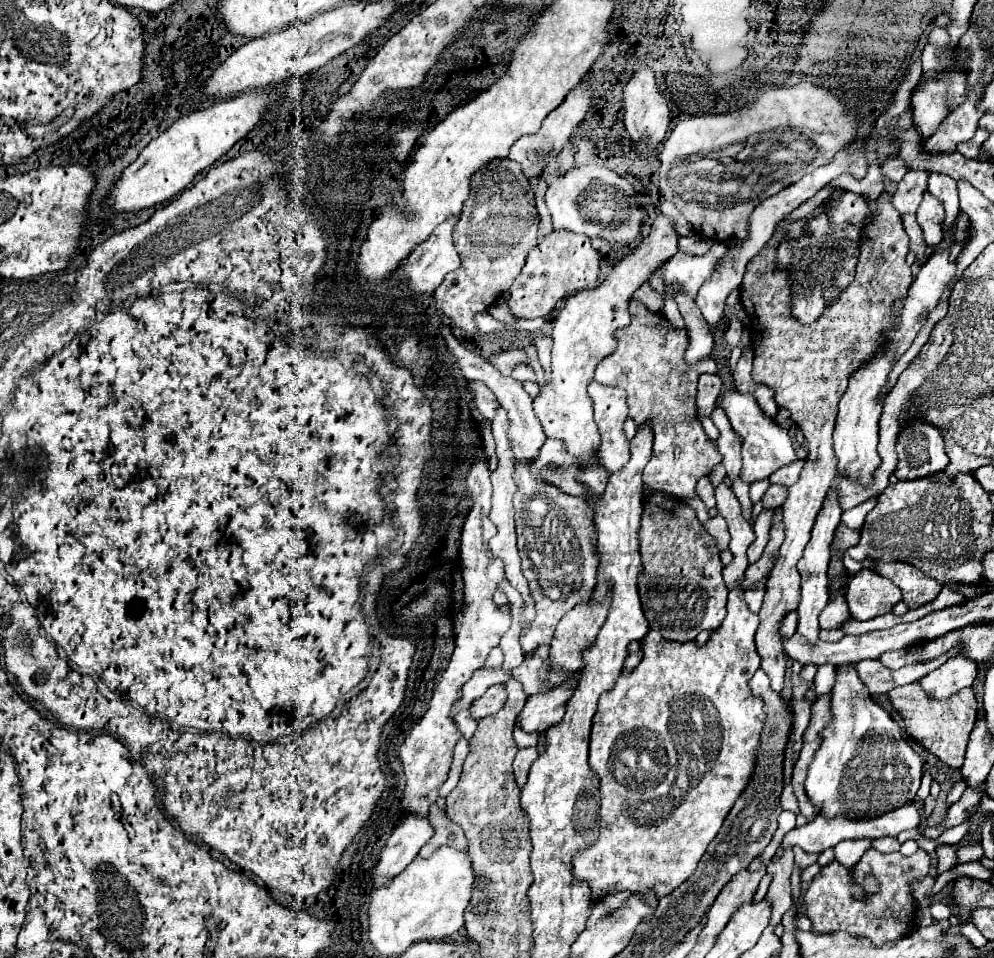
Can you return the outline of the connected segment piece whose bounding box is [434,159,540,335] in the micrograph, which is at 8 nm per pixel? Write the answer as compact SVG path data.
M500 159L500 163L488 165L484 171L476 171L472 175L472 191L468 201L462 209L462 221L456 225L454 243L462 257L462 267L458 271L452 271L446 275L444 283L434 293L436 307L460 329L464 329L468 335L474 335L476 327L476 313L484 313L496 299L500 299L512 285L512 281L518 277L526 263L526 255L530 249L538 243L538 211L534 205L534 193L530 191L530 181L520 175L520 167L512 163L510 159Z

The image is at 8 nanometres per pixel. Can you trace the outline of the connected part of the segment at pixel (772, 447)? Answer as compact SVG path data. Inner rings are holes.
M726 393L720 399L720 405L724 409L724 413L728 415L732 429L742 435L742 457L744 457L744 467L742 467L742 479L748 483L754 483L758 479L768 479L774 471L798 461L796 451L792 447L792 441L786 433L786 429L782 429L772 417L764 415L764 411L758 407L756 399L752 399L750 395L740 395L740 393Z

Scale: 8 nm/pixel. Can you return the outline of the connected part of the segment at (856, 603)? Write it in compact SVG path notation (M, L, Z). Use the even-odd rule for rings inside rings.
M862 569L848 581L846 601L856 621L868 621L886 615L900 599L900 589L874 571Z

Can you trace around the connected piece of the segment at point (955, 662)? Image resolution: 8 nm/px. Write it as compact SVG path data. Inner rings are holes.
M958 655L958 657L948 659L936 671L928 673L918 683L924 687L924 691L934 695L936 699L946 699L948 695L952 695L964 687L972 687L976 673L978 673L976 661L972 661L966 655Z

